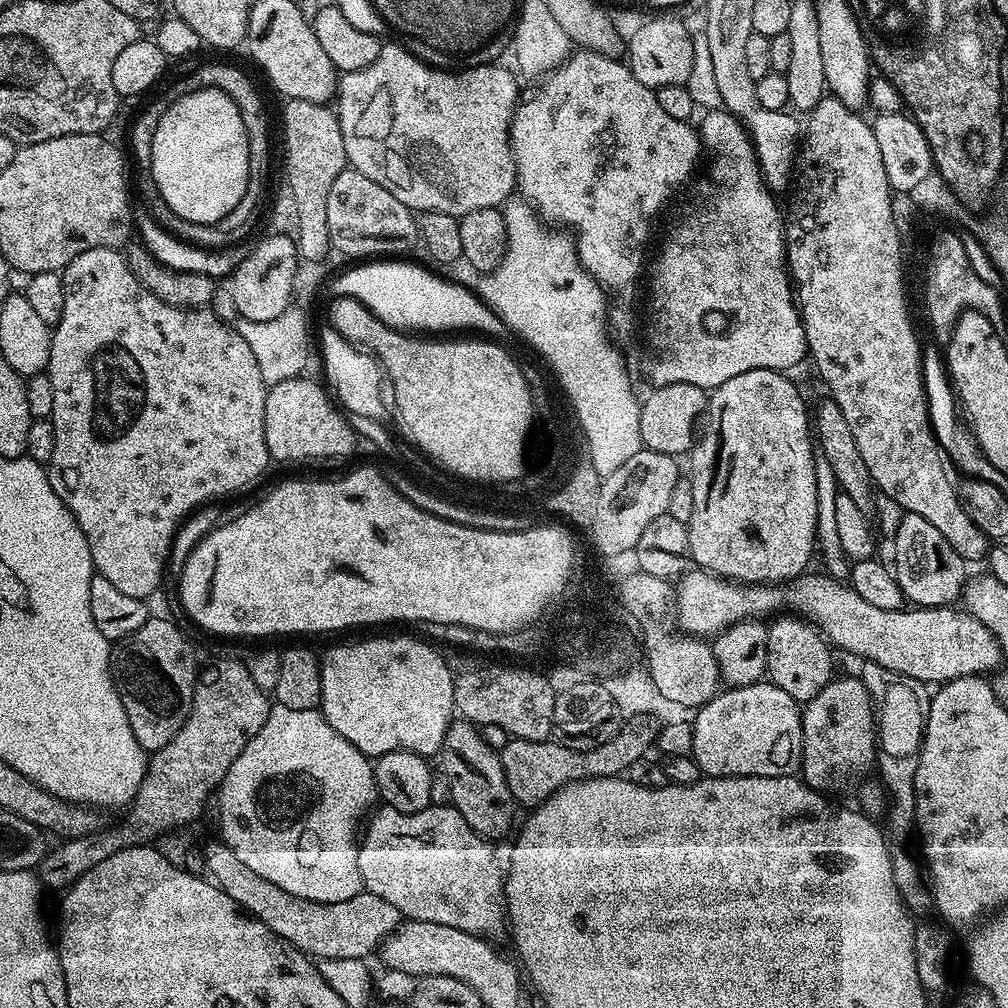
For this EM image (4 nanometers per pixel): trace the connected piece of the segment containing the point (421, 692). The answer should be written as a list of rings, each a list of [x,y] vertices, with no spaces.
[[[380,636],[377,640],[360,640],[357,644],[340,644],[323,653],[319,711],[323,712],[326,722],[330,722],[346,742],[358,746],[364,756],[375,758],[391,752],[416,752],[432,758],[441,751],[454,719],[456,682],[447,662],[431,648],[431,643],[428,644],[412,636]]]

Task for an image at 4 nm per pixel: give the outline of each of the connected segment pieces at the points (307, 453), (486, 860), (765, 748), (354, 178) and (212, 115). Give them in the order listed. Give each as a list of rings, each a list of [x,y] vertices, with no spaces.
[[[303,375],[286,382],[271,385],[266,398],[266,414],[264,415],[264,441],[268,447],[269,457],[276,460],[332,460],[335,456],[352,456],[355,453],[357,435],[352,431],[349,417],[328,396],[323,383],[315,384],[312,380],[304,380]]]
[[[384,806],[381,812],[368,824],[368,829],[363,829],[358,840],[358,870],[363,891],[370,894],[378,894],[378,898],[386,898],[394,910],[400,912],[401,917],[408,920],[421,920],[422,922],[438,922],[442,926],[454,926],[454,930],[466,930],[475,936],[482,936],[485,940],[499,941],[499,936],[506,932],[506,876],[502,871],[502,864],[496,861],[496,852],[491,848],[489,841],[484,836],[475,832],[462,818],[456,807],[436,808],[429,806],[420,812],[396,812],[394,809]]]
[[[761,682],[728,688],[717,692],[715,698],[695,709],[696,720],[692,725],[692,750],[690,756],[696,761],[704,776],[790,776],[800,767],[802,750],[801,705],[786,690],[771,682]]]
[[[353,167],[344,169],[330,186],[326,222],[329,223],[330,246],[356,258],[352,260],[400,256],[419,241],[419,223],[415,213],[390,191],[378,186],[378,182],[371,181]]]
[[[192,88],[165,112],[161,111],[159,117],[152,141],[156,144],[156,180],[160,180],[164,196],[168,196],[166,204],[172,204],[174,217],[192,224],[215,226],[223,222],[226,214],[232,212],[233,204],[240,201],[248,182],[248,135],[238,106],[234,106],[230,94],[220,88]]]

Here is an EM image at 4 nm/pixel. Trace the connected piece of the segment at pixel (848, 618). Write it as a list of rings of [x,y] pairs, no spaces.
[[[688,570],[679,577],[680,585],[677,583],[674,588],[676,619],[683,631],[708,638],[736,620],[771,617],[788,603],[823,632],[833,649],[841,648],[852,656],[860,656],[861,661],[873,660],[880,667],[923,680],[928,686],[939,686],[963,676],[992,674],[1001,667],[1002,653],[996,636],[966,610],[956,606],[878,610],[878,606],[870,606],[870,602],[858,598],[855,590],[841,581],[827,574],[808,575],[801,575],[787,586],[773,586],[737,584],[710,572]]]

